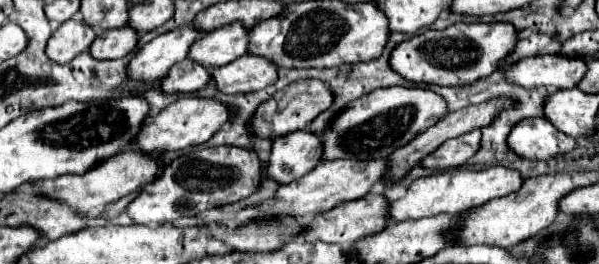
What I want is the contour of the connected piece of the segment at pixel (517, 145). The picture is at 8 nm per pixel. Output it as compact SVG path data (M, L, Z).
M545 117L523 119L519 121L509 137L507 147L529 161L535 159L553 159L555 155L567 153L573 149L573 137L563 135L559 129L553 129Z

